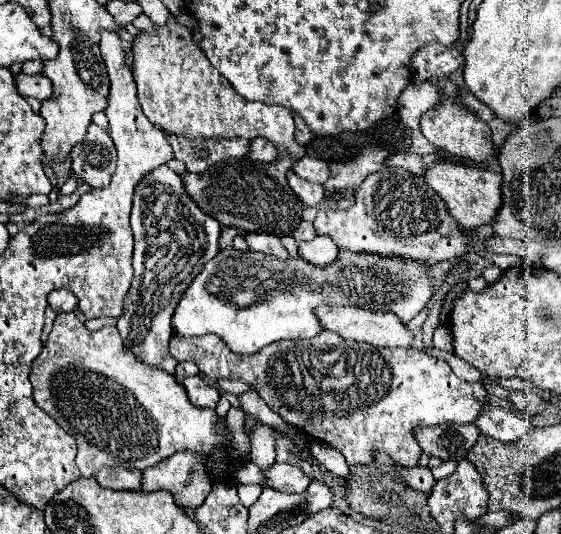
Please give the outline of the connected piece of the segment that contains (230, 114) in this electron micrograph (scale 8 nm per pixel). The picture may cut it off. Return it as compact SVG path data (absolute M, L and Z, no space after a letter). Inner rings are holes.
M171 16L171 24L167 28L159 28L155 36L139 34L133 44L135 66L133 76L137 84L139 102L143 106L145 116L179 136L207 136L207 138L247 138L253 140L257 136L269 140L277 148L277 158L285 154L293 158L303 158L305 148L293 138L293 114L291 110L277 104L251 102L239 96L229 80L199 52L199 44L193 40L189 28L175 24L175 16Z

